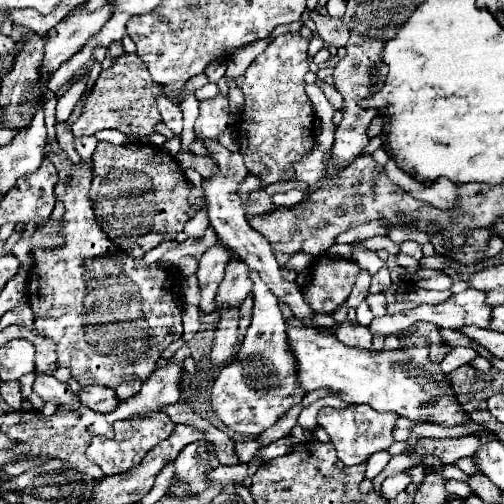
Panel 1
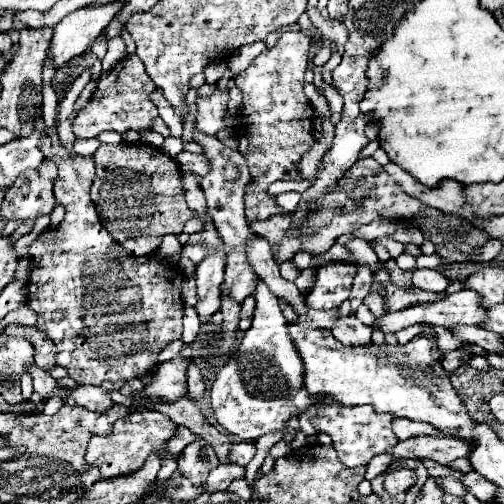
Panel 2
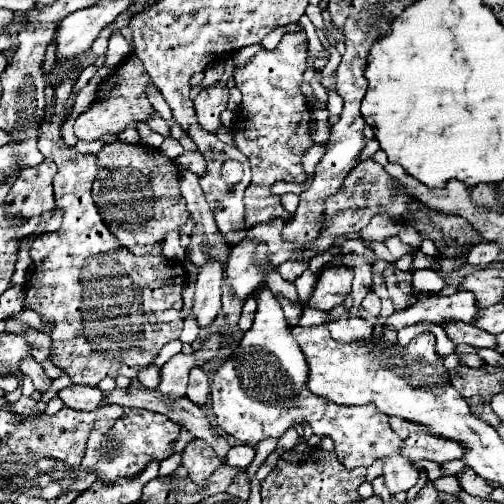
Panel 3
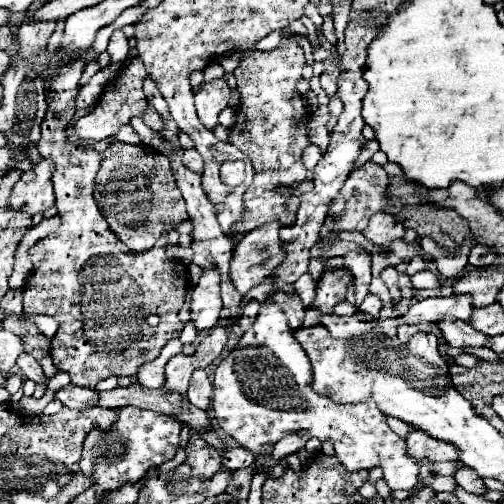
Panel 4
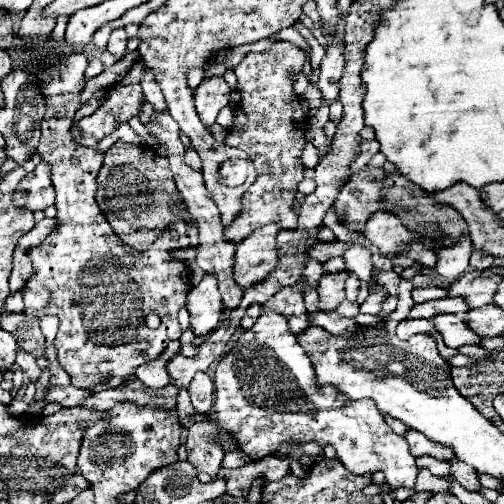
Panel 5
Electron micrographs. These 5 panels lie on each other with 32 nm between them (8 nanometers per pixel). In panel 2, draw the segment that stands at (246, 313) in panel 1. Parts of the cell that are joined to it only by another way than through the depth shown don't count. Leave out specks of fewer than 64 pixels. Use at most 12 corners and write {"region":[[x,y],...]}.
{"region":[[248,296],[240,310],[240,330],[250,328],[254,300]]}

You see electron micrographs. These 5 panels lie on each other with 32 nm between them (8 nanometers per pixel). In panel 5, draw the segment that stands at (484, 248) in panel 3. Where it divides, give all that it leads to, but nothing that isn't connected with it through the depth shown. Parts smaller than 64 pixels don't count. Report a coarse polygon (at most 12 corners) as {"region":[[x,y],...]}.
{"region":[[472,250],[470,268],[486,270],[494,264],[494,256]]}

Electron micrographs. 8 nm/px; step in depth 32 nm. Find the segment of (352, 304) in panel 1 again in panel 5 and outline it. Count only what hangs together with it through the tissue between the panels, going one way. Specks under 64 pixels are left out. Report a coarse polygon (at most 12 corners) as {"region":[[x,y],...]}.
{"region":[[354,244],[344,252],[348,272],[360,278],[358,302],[368,296],[370,250]]}

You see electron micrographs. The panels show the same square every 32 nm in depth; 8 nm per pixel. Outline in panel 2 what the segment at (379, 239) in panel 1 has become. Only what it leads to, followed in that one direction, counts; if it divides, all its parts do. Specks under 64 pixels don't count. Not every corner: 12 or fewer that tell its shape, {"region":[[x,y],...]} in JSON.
{"region":[[378,238],[370,244],[380,244],[392,258],[404,252],[404,244],[392,238]]}

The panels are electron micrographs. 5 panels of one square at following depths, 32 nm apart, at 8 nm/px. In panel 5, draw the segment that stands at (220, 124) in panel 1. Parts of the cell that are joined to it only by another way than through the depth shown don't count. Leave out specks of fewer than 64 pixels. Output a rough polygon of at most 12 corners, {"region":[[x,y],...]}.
{"region":[[206,78],[194,90],[202,124],[212,126],[230,100],[224,78]]}

